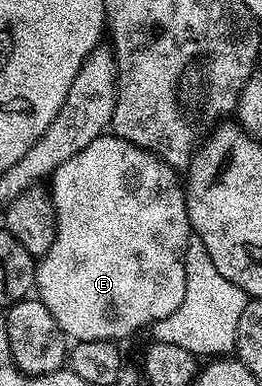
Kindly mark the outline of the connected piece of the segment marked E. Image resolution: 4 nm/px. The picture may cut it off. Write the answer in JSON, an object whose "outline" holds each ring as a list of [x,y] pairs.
{"outline":[[[105,134],[90,142],[86,149],[67,159],[52,173],[50,177],[50,197],[55,208],[57,218],[57,232],[49,252],[39,259],[36,268],[36,294],[54,315],[59,328],[73,341],[119,341],[132,335],[134,332],[149,327],[162,318],[169,317],[181,305],[185,297],[185,266],[184,252],[188,241],[192,238],[191,224],[189,222],[187,193],[183,183],[178,180],[179,173],[169,167],[164,160],[158,159],[152,152],[144,151],[125,139],[114,134]]]}

